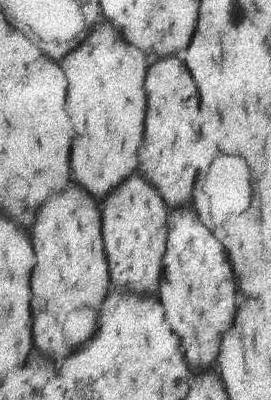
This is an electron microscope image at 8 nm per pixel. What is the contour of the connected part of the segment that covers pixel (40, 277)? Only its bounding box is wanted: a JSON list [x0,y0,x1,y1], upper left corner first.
[32,183,110,359]

